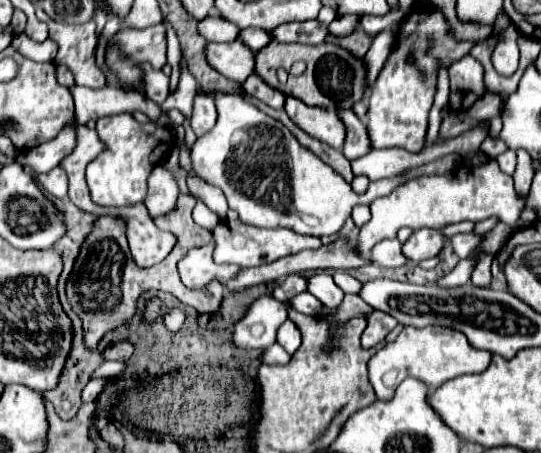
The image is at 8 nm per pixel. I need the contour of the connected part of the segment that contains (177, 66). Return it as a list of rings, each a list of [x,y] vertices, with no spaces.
[[[163,22],[165,28],[167,28],[167,42],[169,42],[169,50],[167,50],[167,64],[173,68],[171,72],[171,92],[177,88],[177,82],[179,82],[179,76],[181,76],[181,48],[179,48],[179,40],[175,36],[175,32],[171,30],[169,22]]]

